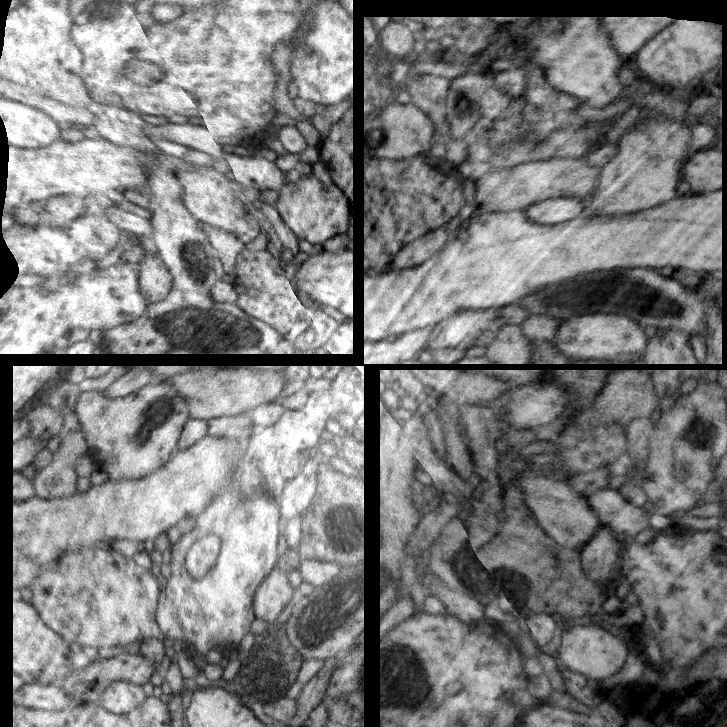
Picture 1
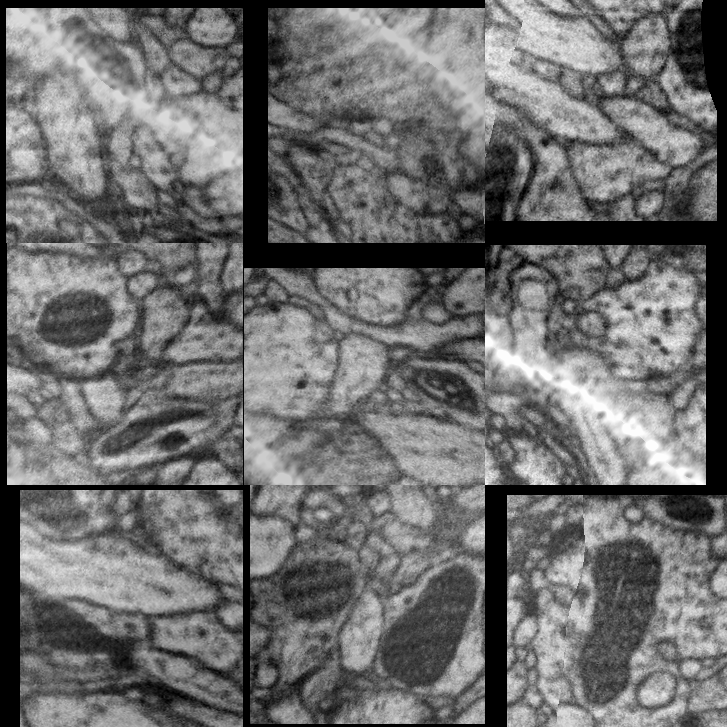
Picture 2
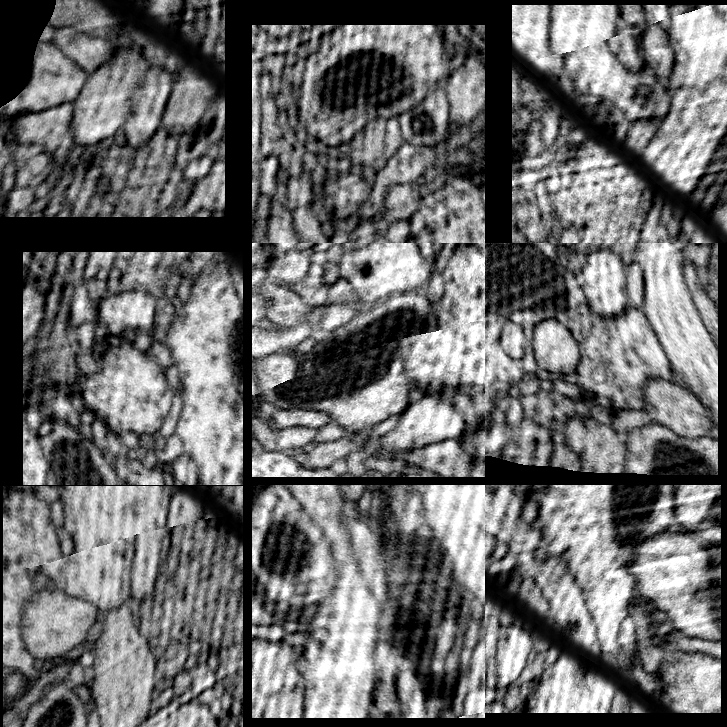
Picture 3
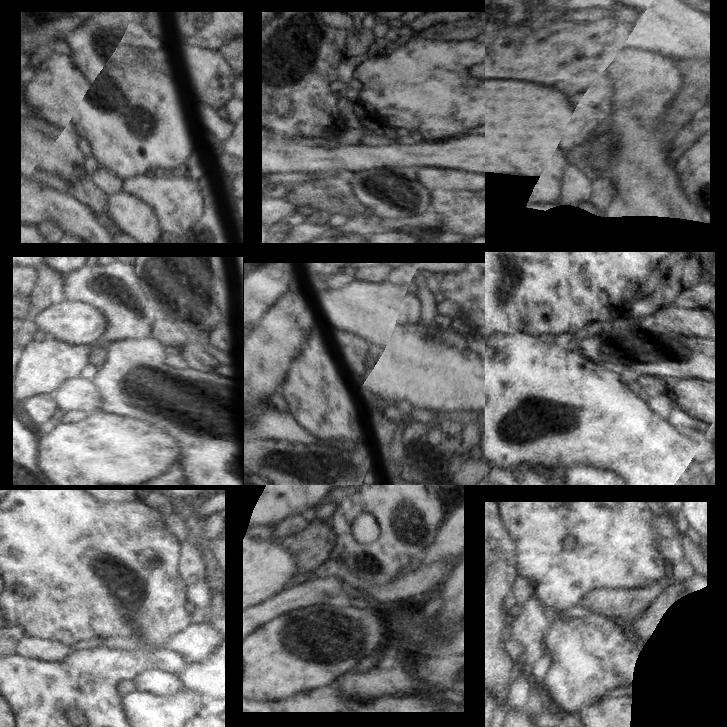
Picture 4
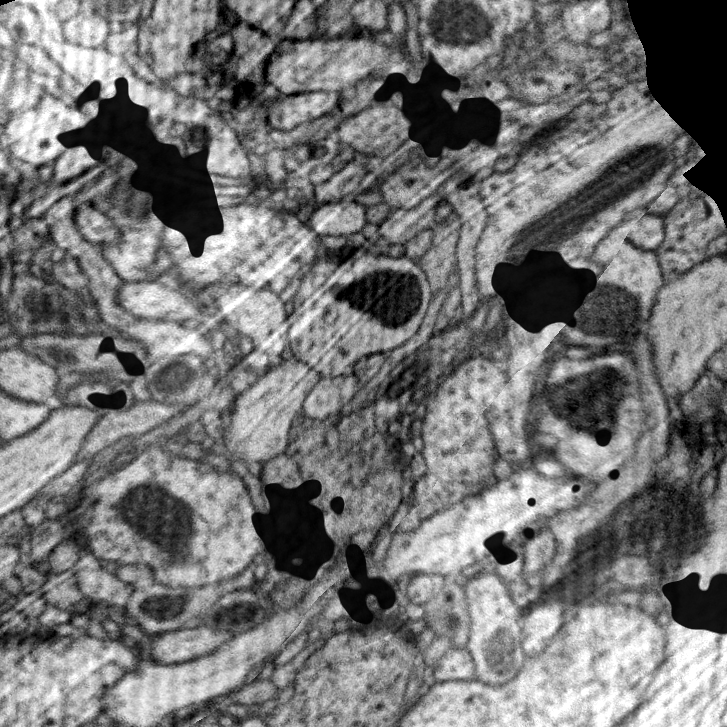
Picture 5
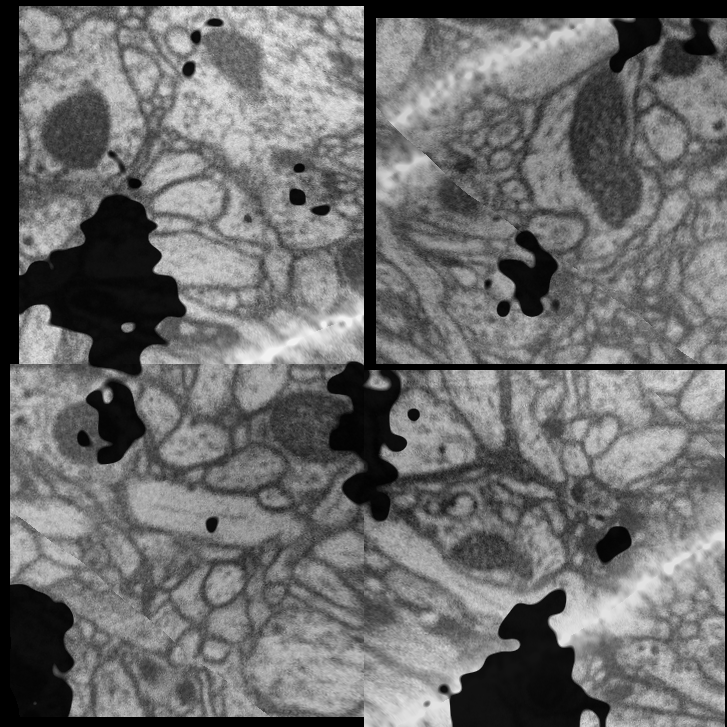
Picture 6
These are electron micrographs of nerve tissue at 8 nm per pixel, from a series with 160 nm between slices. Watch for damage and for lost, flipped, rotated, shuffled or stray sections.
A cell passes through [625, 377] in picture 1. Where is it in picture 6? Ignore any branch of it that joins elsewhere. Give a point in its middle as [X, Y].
[620, 394]

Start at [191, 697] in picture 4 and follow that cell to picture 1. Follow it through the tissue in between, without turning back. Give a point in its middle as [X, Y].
[311, 211]

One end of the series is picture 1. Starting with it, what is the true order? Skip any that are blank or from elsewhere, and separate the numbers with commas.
1, 6, 2, 3, 5, 4

